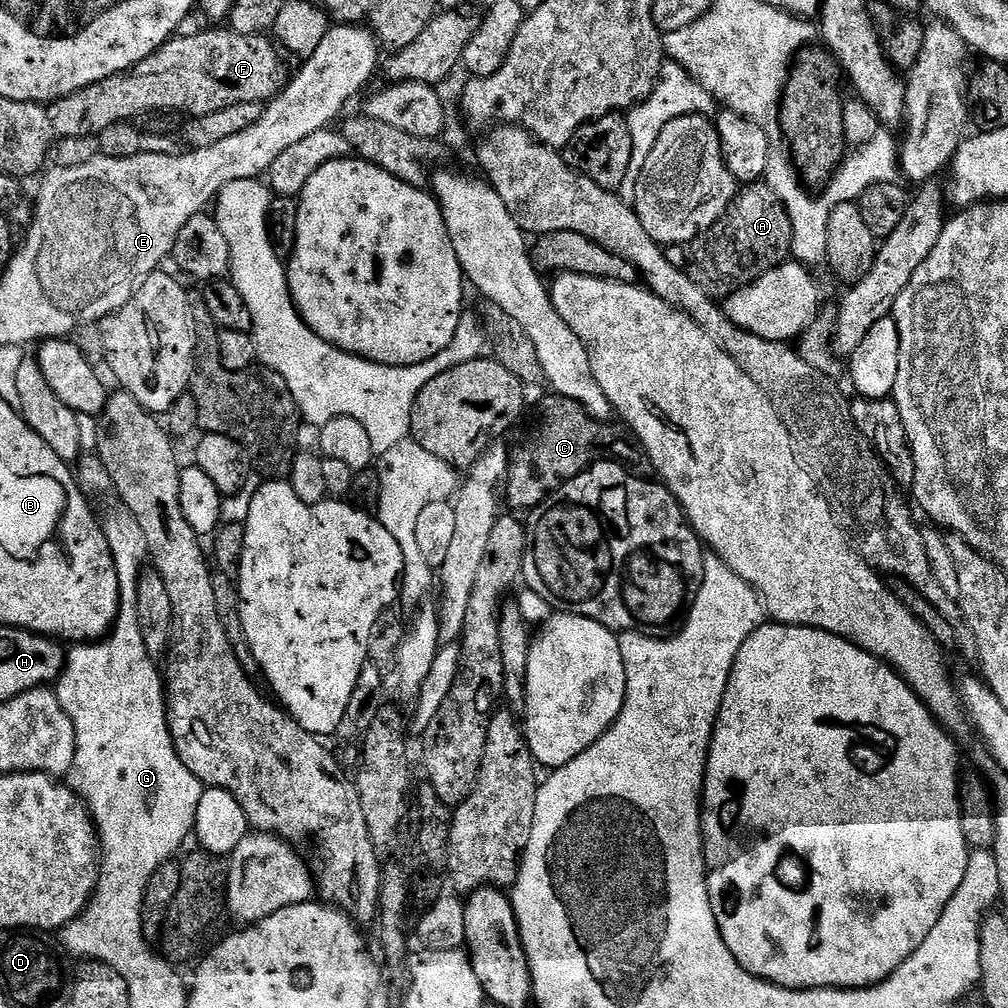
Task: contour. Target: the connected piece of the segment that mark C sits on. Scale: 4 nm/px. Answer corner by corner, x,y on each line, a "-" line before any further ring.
548,394
540,408
540,416
544,419
540,437
533,444
511,453
508,479
502,485
507,507
509,504
512,508
525,510
537,508
543,500
553,496
559,488
566,486
566,482
585,472
601,457
624,462
632,452
631,439
612,440
607,423
596,420
586,409
565,396

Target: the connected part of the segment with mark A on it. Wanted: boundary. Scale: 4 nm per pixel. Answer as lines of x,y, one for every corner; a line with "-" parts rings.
757,182
741,187
718,222
691,241
686,271
707,296
727,298
785,263
791,250
790,218
774,190
768,184

